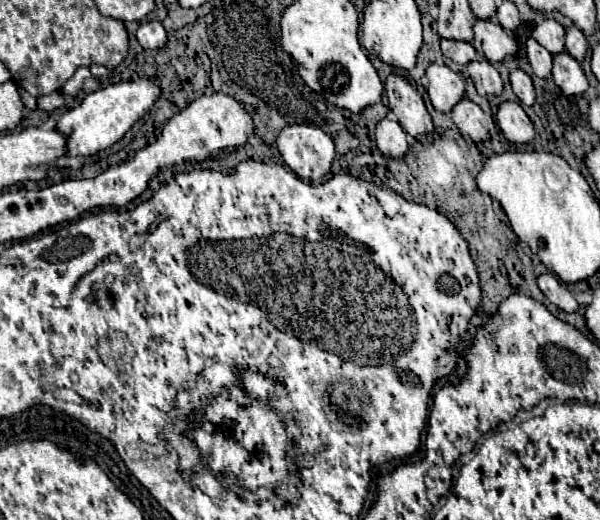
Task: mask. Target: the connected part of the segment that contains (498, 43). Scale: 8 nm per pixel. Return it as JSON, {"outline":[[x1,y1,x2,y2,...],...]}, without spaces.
{"outline":[[476,19,474,23,474,47,478,53,494,63,502,61,506,55,516,53,516,41,504,31,504,27,490,19]]}

